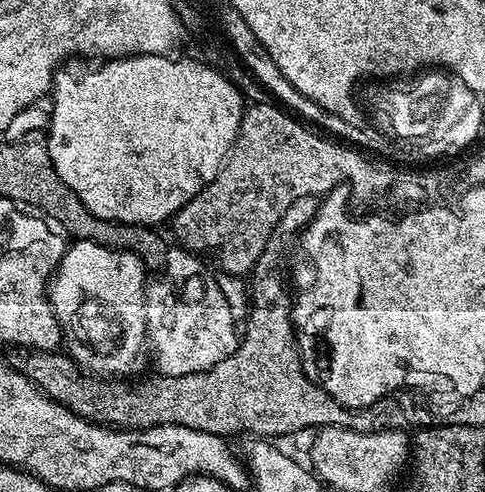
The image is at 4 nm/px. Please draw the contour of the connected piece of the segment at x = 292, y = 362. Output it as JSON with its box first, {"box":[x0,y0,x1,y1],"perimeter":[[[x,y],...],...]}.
{"box":[16,197,469,439],"perimeter":[[[301,197],[296,199],[296,203],[292,203],[292,207],[288,207],[288,211],[284,211],[284,215],[280,215],[280,223],[276,223],[276,231],[272,231],[272,235],[266,244],[266,250],[260,255],[260,259],[256,259],[254,268],[248,274],[250,280],[250,314],[246,317],[246,329],[241,334],[236,351],[232,351],[232,355],[228,355],[228,359],[220,359],[220,363],[216,363],[216,367],[212,367],[203,373],[193,373],[192,375],[176,375],[175,377],[164,377],[161,375],[153,375],[147,381],[138,381],[142,379],[126,380],[126,379],[107,379],[97,375],[91,375],[85,369],[81,369],[65,352],[51,351],[49,353],[39,353],[37,351],[26,351],[21,354],[22,358],[16,362],[16,368],[26,376],[28,380],[35,385],[46,397],[51,397],[56,403],[60,403],[68,411],[72,411],[78,417],[82,417],[85,421],[92,421],[96,425],[105,425],[116,429],[151,429],[152,427],[160,427],[161,425],[175,425],[176,427],[192,427],[196,431],[208,431],[215,433],[218,437],[227,439],[233,438],[233,433],[251,433],[249,436],[254,439],[278,439],[274,437],[286,437],[289,433],[298,433],[301,429],[310,429],[309,431],[317,431],[327,429],[328,427],[340,427],[348,431],[360,431],[361,433],[379,433],[382,429],[401,429],[403,431],[417,431],[426,429],[430,426],[441,424],[452,424],[458,418],[461,418],[469,410],[469,402],[462,399],[453,405],[450,401],[433,401],[426,393],[409,393],[409,388],[403,387],[397,389],[394,393],[384,395],[376,403],[372,403],[368,407],[360,407],[359,409],[349,409],[340,403],[336,403],[336,399],[332,399],[332,395],[328,395],[328,391],[322,388],[317,380],[314,381],[308,374],[302,370],[304,358],[300,352],[299,346],[296,344],[296,330],[292,320],[292,293],[288,288],[288,277],[282,274],[282,268],[287,268],[288,254],[291,252],[292,246],[295,244],[296,238],[301,234],[302,230],[309,225],[311,219],[317,215],[320,201],[316,197]]]}

